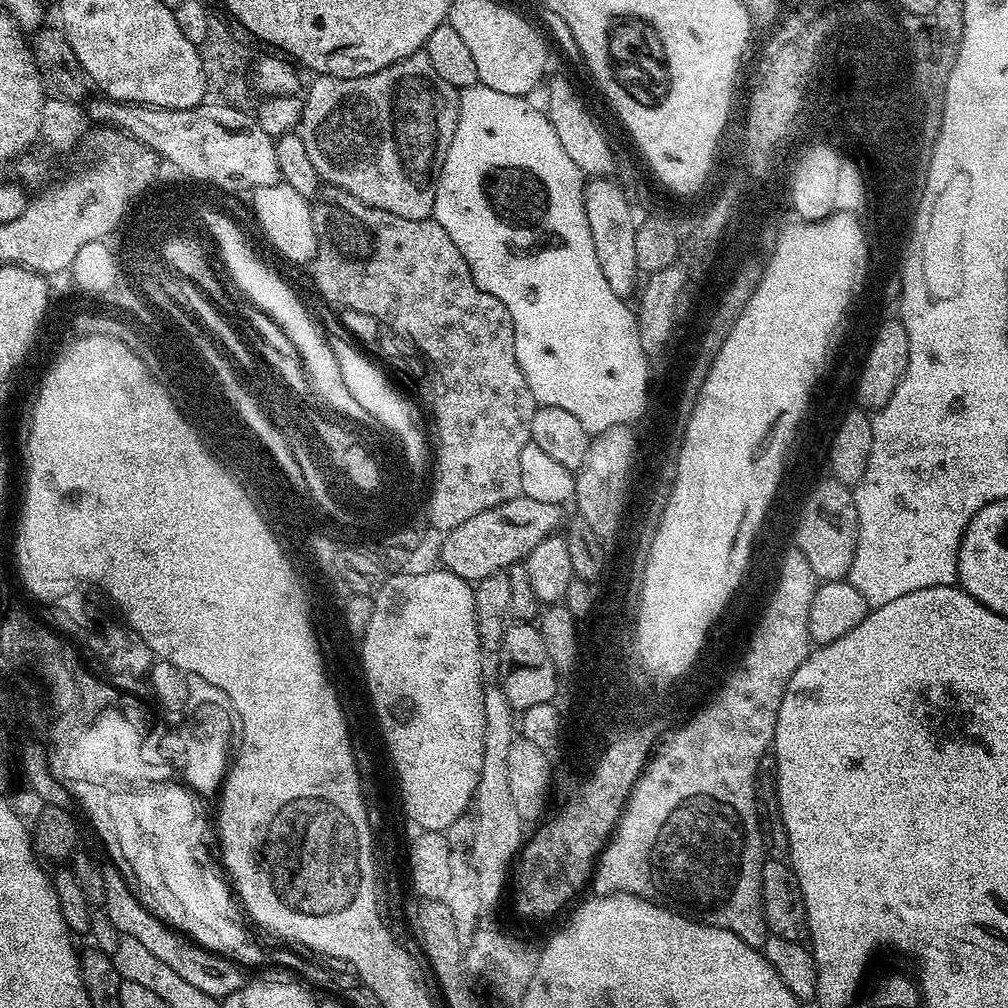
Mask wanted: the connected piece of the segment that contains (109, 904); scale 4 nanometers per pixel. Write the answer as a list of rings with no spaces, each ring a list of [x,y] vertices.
[[[108,866],[108,869],[106,867],[103,869],[102,875],[106,886],[102,912],[108,916],[121,937],[129,936],[137,942],[142,942],[142,946],[146,946],[146,950],[150,950],[154,958],[166,962],[166,966],[170,966],[170,970],[176,971],[184,981],[190,982],[190,986],[195,986],[197,990],[203,990],[211,996],[217,998],[229,996],[246,983],[245,969],[234,960],[208,952],[183,932],[165,923],[153,909],[145,907],[137,893],[130,887],[123,871],[115,866]]]

